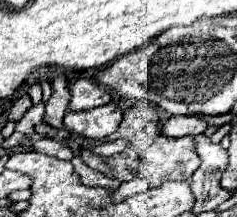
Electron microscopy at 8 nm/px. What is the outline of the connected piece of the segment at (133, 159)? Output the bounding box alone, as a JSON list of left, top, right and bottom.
[81,100,201,188]

